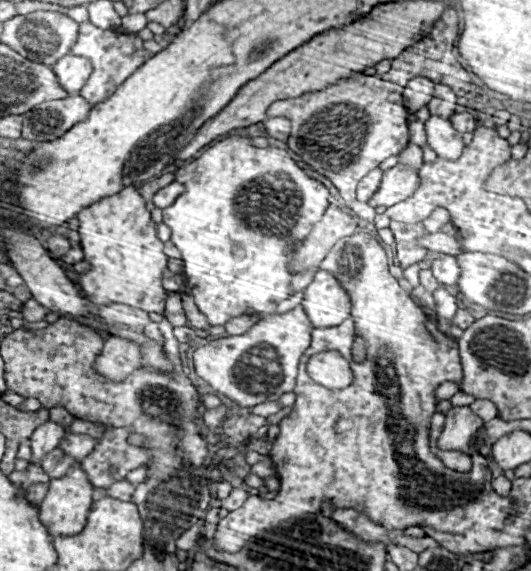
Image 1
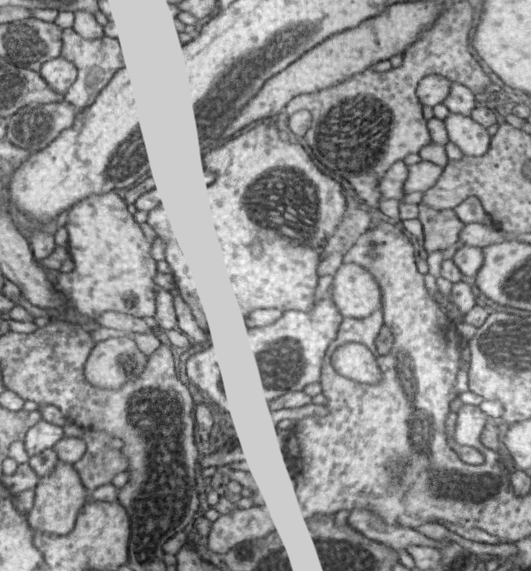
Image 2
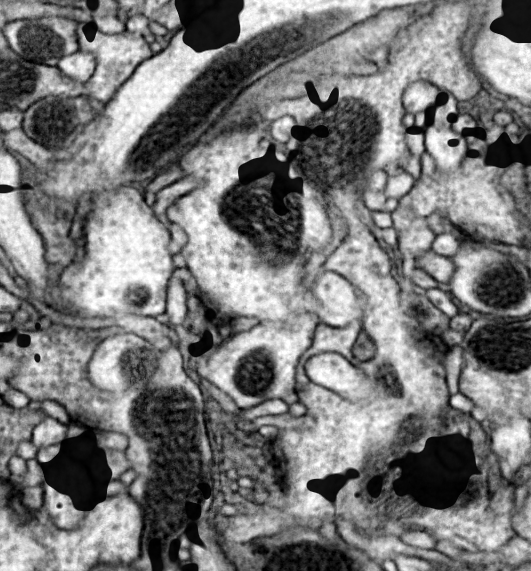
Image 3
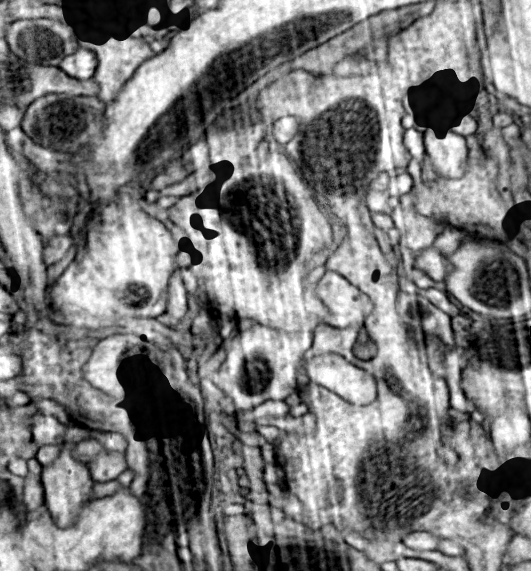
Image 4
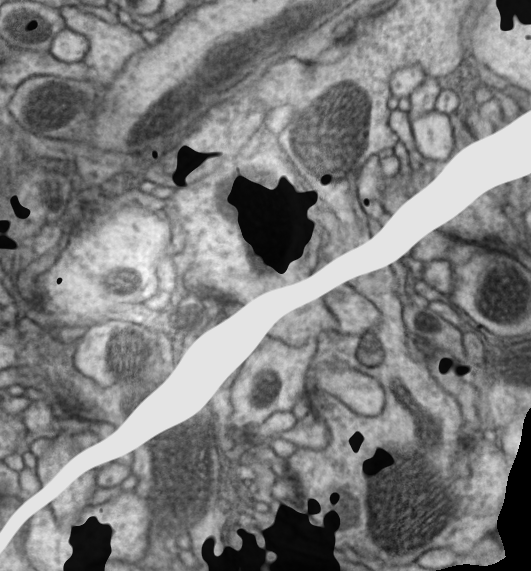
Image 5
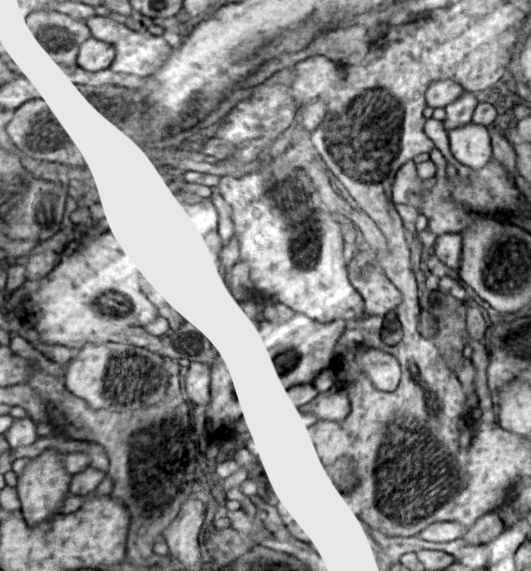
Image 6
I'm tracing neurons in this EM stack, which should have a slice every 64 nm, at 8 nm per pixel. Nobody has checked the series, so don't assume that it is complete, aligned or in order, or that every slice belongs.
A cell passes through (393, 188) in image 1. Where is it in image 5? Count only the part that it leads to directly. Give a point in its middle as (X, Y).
(390, 167)

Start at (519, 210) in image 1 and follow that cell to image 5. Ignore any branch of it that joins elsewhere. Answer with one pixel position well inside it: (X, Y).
(479, 218)

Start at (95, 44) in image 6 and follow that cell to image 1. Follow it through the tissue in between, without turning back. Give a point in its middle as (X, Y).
(72, 71)

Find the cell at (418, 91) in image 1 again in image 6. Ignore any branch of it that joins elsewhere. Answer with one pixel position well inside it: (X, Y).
(444, 93)

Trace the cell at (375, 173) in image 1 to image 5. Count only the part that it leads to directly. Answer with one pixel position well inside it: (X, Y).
(370, 187)

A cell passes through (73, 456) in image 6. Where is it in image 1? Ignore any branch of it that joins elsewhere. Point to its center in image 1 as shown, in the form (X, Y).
(77, 446)

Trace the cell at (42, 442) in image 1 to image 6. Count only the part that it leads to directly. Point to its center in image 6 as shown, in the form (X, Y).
(23, 432)

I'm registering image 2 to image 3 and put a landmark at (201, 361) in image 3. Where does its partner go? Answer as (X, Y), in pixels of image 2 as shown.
(191, 364)

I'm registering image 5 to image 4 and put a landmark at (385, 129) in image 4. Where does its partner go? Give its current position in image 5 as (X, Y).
(372, 111)

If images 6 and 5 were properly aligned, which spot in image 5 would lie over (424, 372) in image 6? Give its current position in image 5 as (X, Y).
(414, 394)

